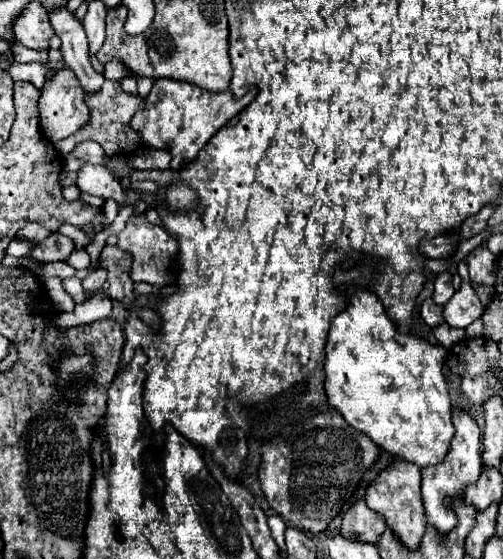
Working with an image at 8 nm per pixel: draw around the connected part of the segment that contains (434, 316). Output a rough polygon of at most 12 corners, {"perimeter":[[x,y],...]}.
{"perimeter":[[432,298],[422,302],[420,314],[430,328],[444,324],[442,306]]}

